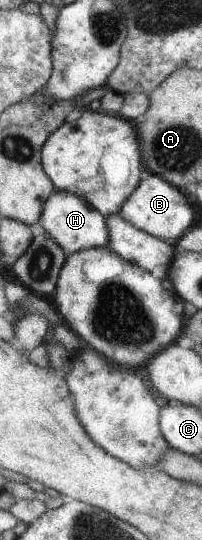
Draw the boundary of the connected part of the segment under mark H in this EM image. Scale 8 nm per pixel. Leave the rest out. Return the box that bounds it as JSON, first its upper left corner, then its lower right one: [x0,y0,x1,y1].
[38,190,111,255]

